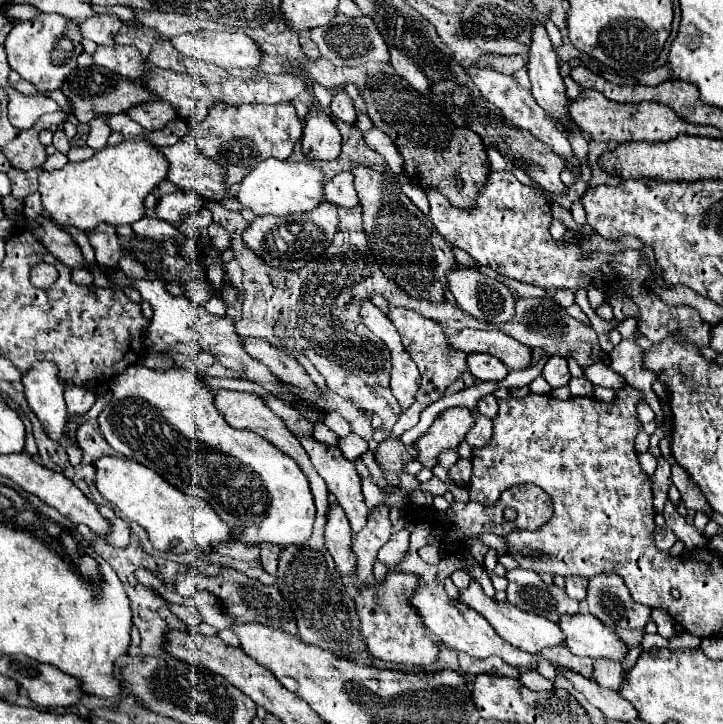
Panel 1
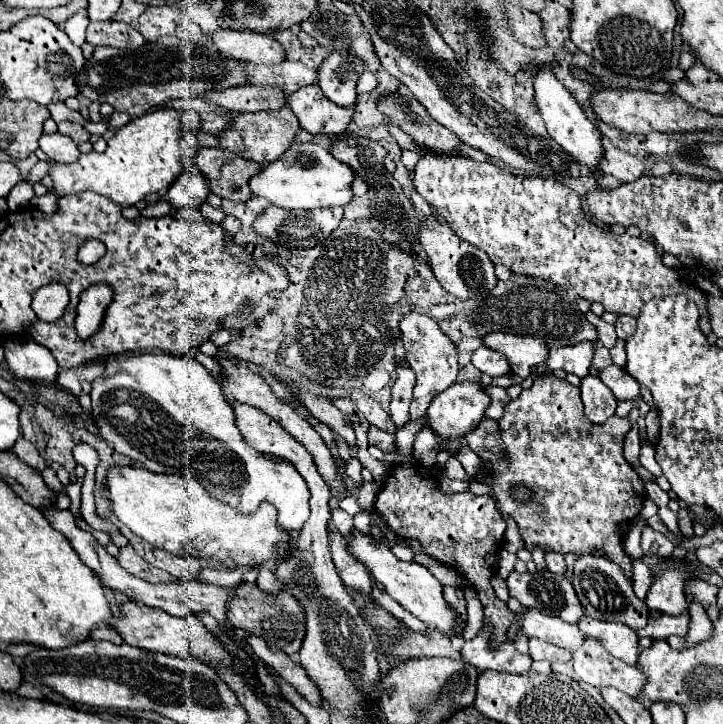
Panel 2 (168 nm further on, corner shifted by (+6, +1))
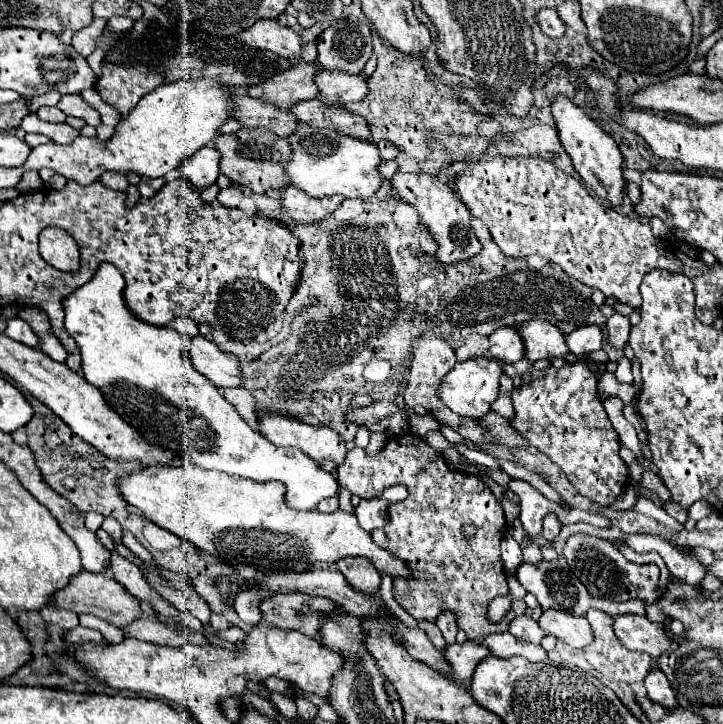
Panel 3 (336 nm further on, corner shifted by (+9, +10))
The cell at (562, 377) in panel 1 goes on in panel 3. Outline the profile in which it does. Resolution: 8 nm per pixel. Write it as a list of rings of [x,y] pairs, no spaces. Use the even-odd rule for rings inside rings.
[[[597,325],[579,327],[567,335],[567,347],[569,347],[569,353],[573,355],[591,355],[593,351],[601,349],[601,341],[603,341],[603,335]]]

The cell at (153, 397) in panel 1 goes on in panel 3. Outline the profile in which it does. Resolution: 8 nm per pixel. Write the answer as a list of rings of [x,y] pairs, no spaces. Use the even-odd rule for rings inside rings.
[[[101,263],[95,271],[93,279],[71,293],[65,301],[65,327],[69,335],[77,341],[81,357],[83,357],[83,375],[87,383],[95,385],[107,405],[123,417],[131,427],[135,427],[151,445],[169,449],[177,457],[187,459],[195,467],[201,469],[217,469],[227,475],[249,477],[255,481],[281,481],[287,489],[285,503],[291,509],[309,511],[321,499],[335,497],[339,485],[331,473],[323,473],[315,461],[311,461],[305,453],[299,453],[295,447],[275,447],[265,437],[261,437],[255,429],[251,429],[239,411],[219,393],[219,389],[207,381],[187,357],[189,341],[177,333],[175,329],[151,327],[133,317],[133,313],[123,305],[123,287],[125,281],[119,269],[111,263]]]

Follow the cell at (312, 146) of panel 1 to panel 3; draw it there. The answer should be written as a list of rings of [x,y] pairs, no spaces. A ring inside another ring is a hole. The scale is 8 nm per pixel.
[[[319,71],[313,81],[319,89],[317,99],[327,107],[361,101],[367,95],[367,79],[363,77],[363,73],[351,77],[347,73]]]

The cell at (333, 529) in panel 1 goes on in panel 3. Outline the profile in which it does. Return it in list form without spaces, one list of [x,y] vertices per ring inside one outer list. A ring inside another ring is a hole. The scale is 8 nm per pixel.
[[[343,557],[337,561],[337,569],[357,591],[379,591],[381,577],[365,557]]]

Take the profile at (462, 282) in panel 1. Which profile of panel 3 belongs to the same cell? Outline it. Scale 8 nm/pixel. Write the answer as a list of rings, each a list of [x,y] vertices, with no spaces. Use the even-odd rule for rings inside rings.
[[[397,173],[393,177],[393,187],[399,191],[399,195],[405,203],[409,203],[417,209],[423,225],[429,229],[431,237],[437,241],[435,257],[441,265],[453,265],[459,261],[467,261],[481,253],[483,247],[471,227],[471,215],[467,213],[467,209],[463,207],[459,197],[455,197],[455,191],[447,183],[439,181],[433,175]]]

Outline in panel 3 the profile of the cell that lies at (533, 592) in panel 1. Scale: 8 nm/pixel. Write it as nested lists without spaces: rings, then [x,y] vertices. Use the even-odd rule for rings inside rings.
[[[539,561],[539,563],[521,563],[515,571],[517,581],[537,597],[539,605],[543,609],[559,609],[567,611],[571,615],[587,615],[589,609],[599,609],[607,615],[638,614],[645,615],[645,603],[639,599],[629,600],[626,602],[603,601],[603,599],[593,599],[583,583],[567,569],[567,561]]]

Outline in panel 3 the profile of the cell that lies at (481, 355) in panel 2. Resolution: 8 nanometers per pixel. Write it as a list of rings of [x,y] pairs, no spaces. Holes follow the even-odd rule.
[[[513,327],[497,329],[489,335],[489,357],[501,363],[515,363],[523,357],[523,341]]]

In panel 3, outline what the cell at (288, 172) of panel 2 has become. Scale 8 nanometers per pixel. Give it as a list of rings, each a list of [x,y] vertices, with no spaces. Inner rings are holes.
[[[299,125],[297,131],[287,137],[287,143],[291,147],[291,161],[285,165],[289,185],[301,189],[309,197],[319,199],[343,195],[351,199],[365,199],[381,185],[381,177],[375,171],[381,157],[373,143],[363,143],[341,133],[327,133],[327,129],[311,129],[307,125]]]

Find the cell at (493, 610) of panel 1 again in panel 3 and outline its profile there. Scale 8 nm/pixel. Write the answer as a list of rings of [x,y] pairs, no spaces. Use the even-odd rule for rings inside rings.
[[[545,609],[539,617],[539,627],[575,649],[583,649],[591,643],[591,627],[585,617],[575,617],[557,609]]]

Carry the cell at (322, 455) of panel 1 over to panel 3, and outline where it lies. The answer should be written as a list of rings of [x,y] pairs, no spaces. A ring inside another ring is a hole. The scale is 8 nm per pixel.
[[[197,335],[195,339],[191,339],[187,355],[193,367],[217,387],[241,387],[241,361],[235,355],[221,351],[215,343],[207,341],[205,337]]]

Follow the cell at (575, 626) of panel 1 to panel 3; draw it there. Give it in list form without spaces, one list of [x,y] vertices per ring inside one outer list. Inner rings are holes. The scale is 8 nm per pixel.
[[[617,615],[613,617],[613,631],[625,649],[643,651],[653,661],[657,661],[667,649],[675,649],[669,631],[663,625],[647,621],[647,617]]]

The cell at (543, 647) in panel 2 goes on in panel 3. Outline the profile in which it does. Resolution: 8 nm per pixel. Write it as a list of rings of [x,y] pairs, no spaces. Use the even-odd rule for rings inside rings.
[[[525,615],[515,617],[515,621],[511,621],[509,633],[515,635],[517,639],[521,639],[521,641],[529,641],[529,643],[535,643],[535,645],[539,645],[541,639],[547,637],[547,633],[543,629],[539,629],[535,619],[525,617]]]

